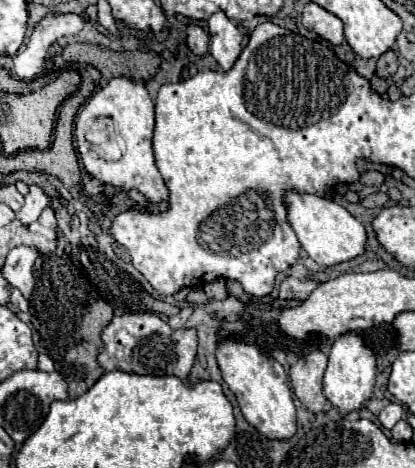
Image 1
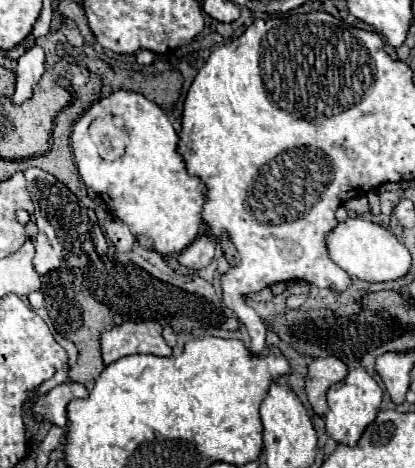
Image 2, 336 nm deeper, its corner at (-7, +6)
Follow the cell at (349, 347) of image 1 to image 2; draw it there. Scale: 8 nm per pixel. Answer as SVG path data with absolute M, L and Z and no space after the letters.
M363 366L349 370L349 374L343 378L341 386L335 384L327 392L327 402L329 402L329 412L325 416L327 434L335 442L353 446L359 440L359 436L363 434L363 430L367 428L367 424L371 424L375 420L379 406L381 406L381 398L383 398L383 392L381 392L379 384L375 382L375 378L371 378L367 374L367 370Z

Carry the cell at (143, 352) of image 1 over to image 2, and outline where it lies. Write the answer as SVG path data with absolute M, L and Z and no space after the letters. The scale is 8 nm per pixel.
M155 320L123 322L101 334L103 362L111 364L129 354L171 356L173 350L163 338L163 326Z

